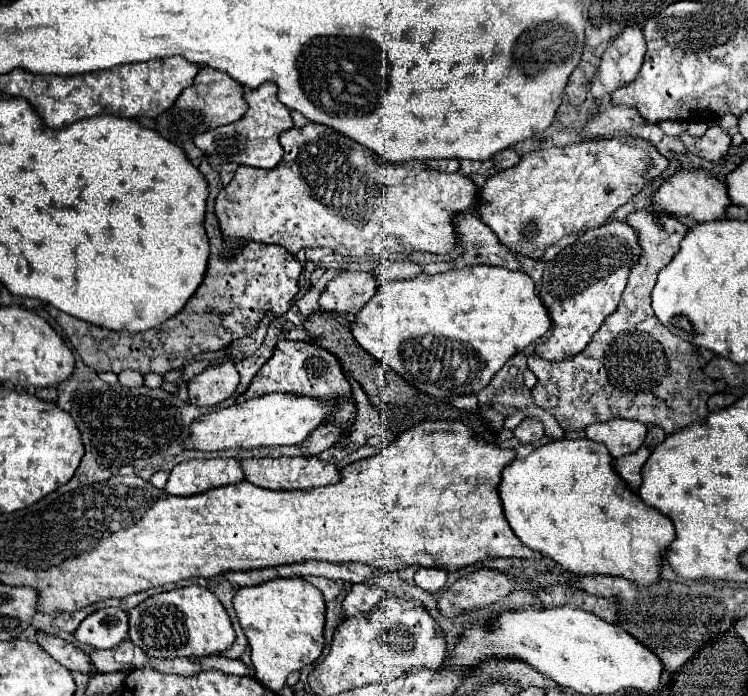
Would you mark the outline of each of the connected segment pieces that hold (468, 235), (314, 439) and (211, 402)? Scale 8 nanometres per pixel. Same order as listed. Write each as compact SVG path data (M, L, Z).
M457 214L453 218L453 226L458 235L458 242L465 248L457 260L435 264L435 270L429 272L447 272L453 268L465 268L475 264L489 264L489 266L503 266L509 270L519 270L517 256L505 248L495 232L485 226L475 214Z
M325 424L317 428L301 446L303 446L305 456L317 456L319 452L339 442L339 438L343 438L343 428L339 428L339 424Z
M233 362L211 366L189 380L189 402L195 406L217 406L229 398L239 384L239 372Z

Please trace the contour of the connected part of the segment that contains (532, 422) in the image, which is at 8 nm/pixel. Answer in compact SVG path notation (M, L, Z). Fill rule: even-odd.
M525 418L515 430L513 430L513 436L521 442L521 444L533 444L537 440L543 438L543 424L535 418Z

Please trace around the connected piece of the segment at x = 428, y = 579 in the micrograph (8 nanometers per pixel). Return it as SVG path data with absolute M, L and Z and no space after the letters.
M421 568L415 574L415 584L427 592L441 590L445 586L445 582L447 582L447 572L439 570L439 568Z

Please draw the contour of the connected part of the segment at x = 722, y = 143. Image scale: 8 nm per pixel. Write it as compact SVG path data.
M713 124L701 138L691 138L687 132L683 132L679 138L691 154L711 162L719 162L727 154L731 144L729 134L721 130L717 124Z

